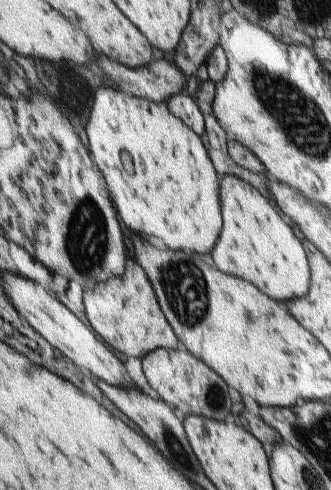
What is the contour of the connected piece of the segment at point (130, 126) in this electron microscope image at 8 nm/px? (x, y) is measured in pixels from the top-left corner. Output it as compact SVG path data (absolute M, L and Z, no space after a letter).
M106 85L95 93L95 101L93 103L93 111L89 117L89 125L87 125L86 135L89 135L89 149L93 149L93 157L97 157L97 166L103 171L105 182L108 183L109 193L112 194L112 201L115 203L116 210L119 211L119 221L123 224L125 230L134 233L147 233L149 237L157 237L159 241L174 251L183 251L191 255L191 253L199 253L201 256L205 253L212 253L216 248L217 241L220 240L221 234L221 213L219 211L219 179L217 173L205 147L203 146L201 137L188 126L187 123L176 117L171 110L168 109L166 102L152 102L147 98L139 98L129 94L123 94L119 89Z

